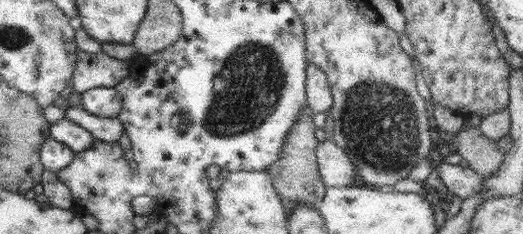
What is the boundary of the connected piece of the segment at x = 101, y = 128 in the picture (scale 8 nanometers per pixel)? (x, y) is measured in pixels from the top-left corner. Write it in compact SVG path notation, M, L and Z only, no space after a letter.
M81 105L67 107L65 117L88 129L96 139L101 141L117 143L119 137L123 135L124 122L118 117L99 117L96 114L89 113Z

